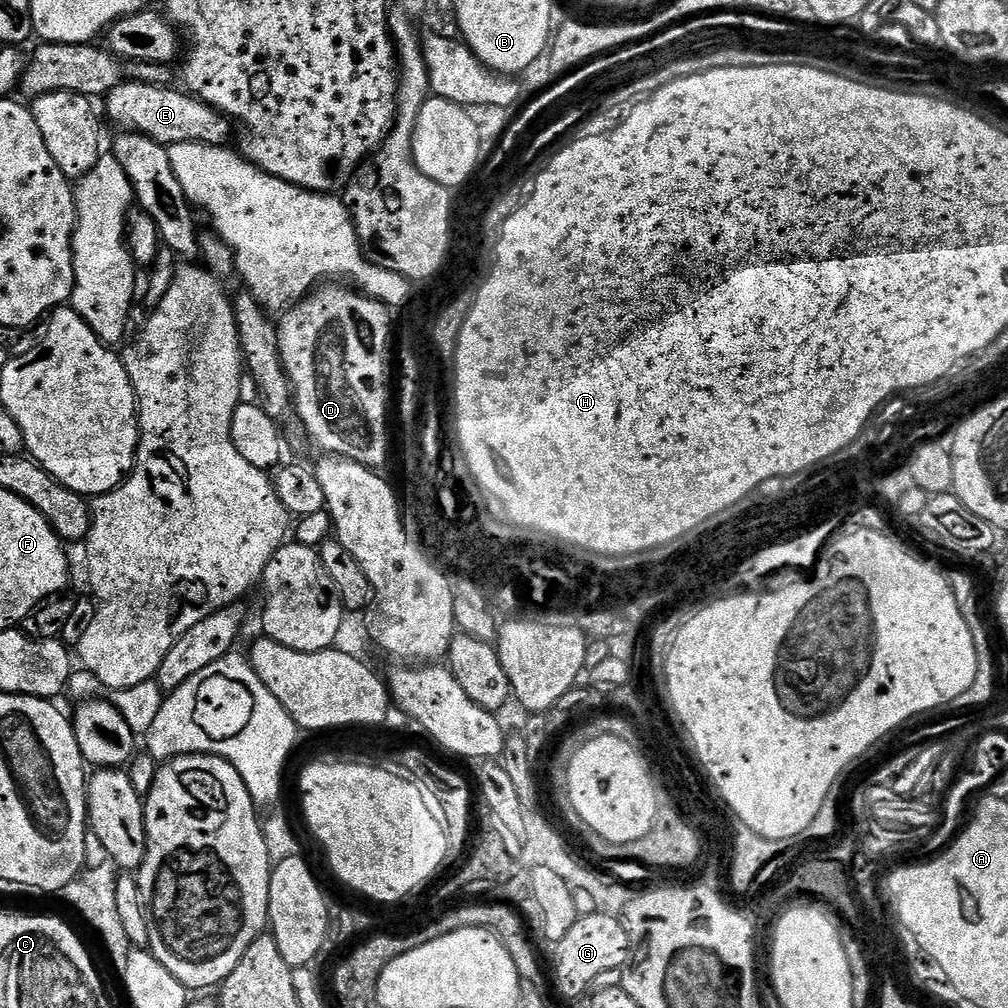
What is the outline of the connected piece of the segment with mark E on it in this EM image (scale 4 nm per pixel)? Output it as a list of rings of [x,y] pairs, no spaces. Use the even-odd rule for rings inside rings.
[[[125,80],[108,92],[106,97],[108,116],[125,133],[137,132],[138,135],[165,146],[182,142],[198,142],[219,148],[225,147],[229,143],[228,139],[231,136],[233,139],[234,136],[233,121],[217,108],[212,108],[199,96],[177,88]]]

